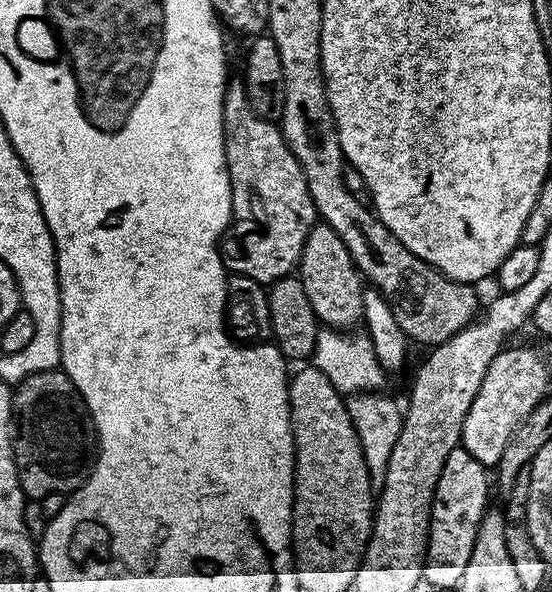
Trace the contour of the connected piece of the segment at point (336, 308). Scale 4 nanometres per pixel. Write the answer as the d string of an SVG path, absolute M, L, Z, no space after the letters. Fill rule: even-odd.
M314 224L307 240L303 244L299 277L303 284L303 292L307 292L307 300L311 300L311 308L315 312L318 323L326 327L348 331L349 326L360 323L363 319L363 296L366 287L361 286L363 275L352 260L346 244L339 238L335 230L324 224Z

